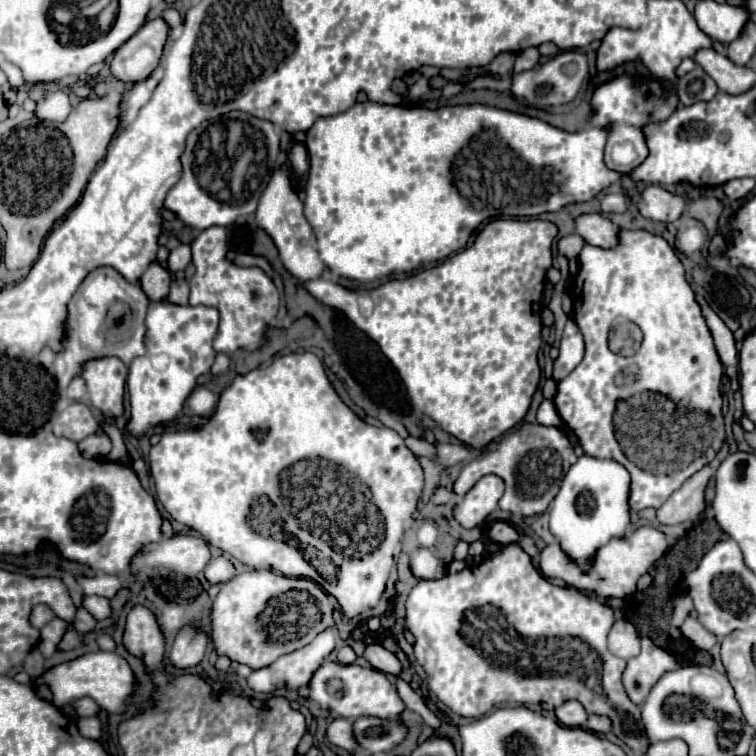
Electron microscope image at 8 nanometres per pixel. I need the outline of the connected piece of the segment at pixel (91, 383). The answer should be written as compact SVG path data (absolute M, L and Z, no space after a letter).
M117 357L89 359L81 365L79 375L87 385L91 403L107 419L115 419L125 411L123 395L125 395L127 371L129 371L127 365L123 365Z

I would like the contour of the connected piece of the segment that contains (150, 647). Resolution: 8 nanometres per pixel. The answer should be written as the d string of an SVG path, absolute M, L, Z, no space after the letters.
M133 607L127 615L123 643L129 653L143 657L149 669L157 669L163 661L163 635L155 615L147 607Z

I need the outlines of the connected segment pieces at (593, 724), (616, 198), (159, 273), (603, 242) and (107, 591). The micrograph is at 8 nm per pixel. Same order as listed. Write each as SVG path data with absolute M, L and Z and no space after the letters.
M589 715L587 729L597 731L597 733L609 733L611 731L611 719L605 715Z
M609 193L601 199L601 209L605 213L623 213L627 207L627 197L623 193Z
M153 263L141 277L141 289L145 291L149 301L161 301L169 293L171 275L159 263Z
M589 213L589 215L579 215L575 219L575 229L577 233L585 239L589 245L597 247L615 247L617 245L617 225L611 223L609 219L601 217L599 213Z
M97 575L93 579L81 577L81 585L83 585L83 593L85 595L100 595L111 600L119 589L125 587L125 580L117 575Z

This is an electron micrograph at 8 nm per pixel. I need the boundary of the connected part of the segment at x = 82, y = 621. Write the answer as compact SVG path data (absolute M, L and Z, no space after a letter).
M79 609L77 615L75 615L75 621L73 621L73 627L75 627L77 631L81 631L81 633L89 633L89 631L93 631L95 623L97 623L97 621L95 621L85 609Z

